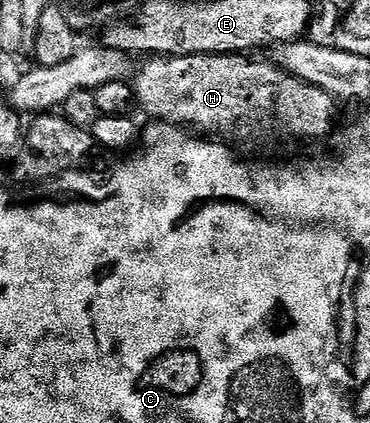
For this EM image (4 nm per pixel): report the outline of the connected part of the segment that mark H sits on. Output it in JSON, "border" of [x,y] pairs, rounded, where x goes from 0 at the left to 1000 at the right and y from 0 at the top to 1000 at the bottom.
{"border":[[[605,125],[605,128],[527,128],[519,135],[438,135],[430,130],[414,132],[378,165],[354,184],[351,199],[362,222],[365,246],[373,258],[389,267],[403,267],[403,279],[441,281],[457,291],[473,291],[489,300],[516,300],[532,317],[559,319],[573,329],[592,329],[608,338],[638,338],[627,333],[670,333],[678,324],[703,324],[711,314],[757,312],[768,324],[803,324],[811,333],[843,333],[851,324],[876,324],[897,305],[897,293],[908,286],[908,248],[911,232],[897,222],[870,215],[859,206],[849,206],[838,196],[827,196],[816,187],[805,187],[795,177],[784,177],[768,163],[754,163],[749,154],[735,151],[732,142],[678,144],[678,132],[651,130],[646,125]]]}

